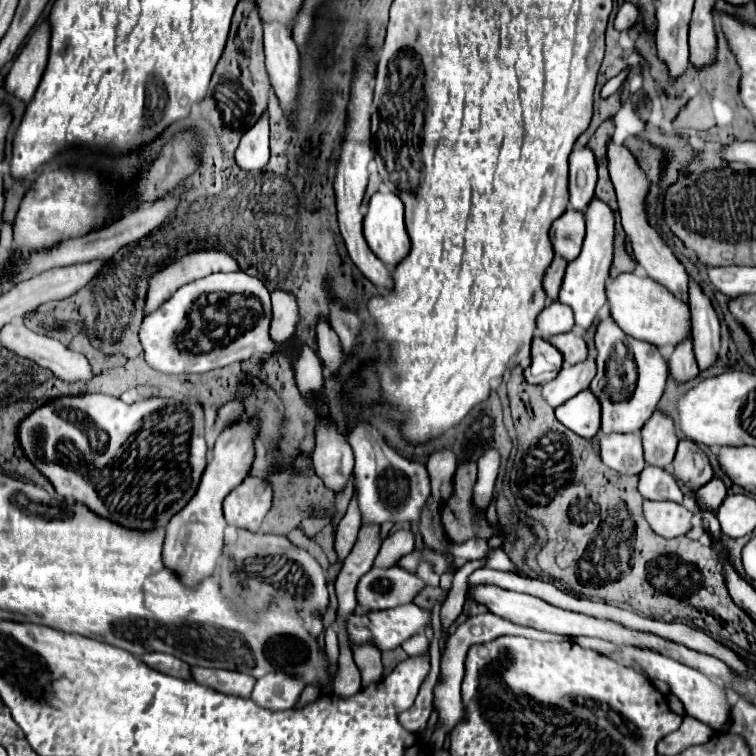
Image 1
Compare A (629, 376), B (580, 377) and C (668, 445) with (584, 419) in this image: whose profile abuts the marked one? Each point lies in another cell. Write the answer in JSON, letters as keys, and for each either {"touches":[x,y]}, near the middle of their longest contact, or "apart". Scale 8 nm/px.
{"A":{"touches":[599,406]},"B":{"touches":[571,397]},"C":"apart"}

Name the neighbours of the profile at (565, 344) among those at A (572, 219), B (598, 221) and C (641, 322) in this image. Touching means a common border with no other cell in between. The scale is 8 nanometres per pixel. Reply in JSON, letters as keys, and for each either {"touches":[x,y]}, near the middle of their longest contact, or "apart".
{"A":"apart","B":{"touches":[577,333]},"C":"apart"}

